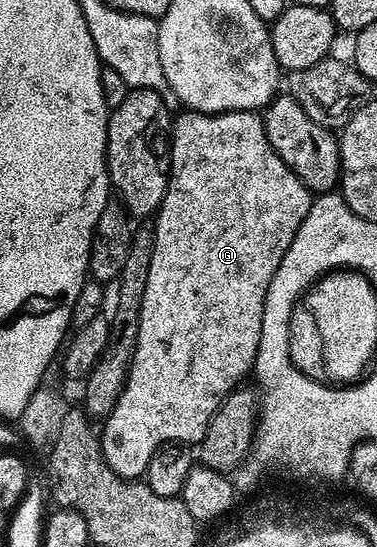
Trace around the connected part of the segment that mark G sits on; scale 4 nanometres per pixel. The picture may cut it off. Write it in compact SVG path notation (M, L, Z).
M182 112L182 117L171 125L171 156L169 159L169 186L165 188L165 198L161 208L155 214L154 254L151 255L151 267L147 276L146 291L143 292L142 311L139 315L137 345L132 353L128 377L122 387L118 401L108 417L104 418L102 429L99 429L101 450L105 461L120 477L130 479L144 478L147 463L151 463L151 455L163 445L170 443L200 443L207 431L210 419L225 400L228 393L242 384L245 376L253 373L255 355L259 351L259 331L263 331L263 299L267 299L267 287L271 287L271 279L275 279L275 271L279 271L279 263L283 263L283 255L287 255L287 247L291 247L291 239L295 239L295 231L307 219L307 211L313 206L310 191L291 169L283 163L283 159L271 147L265 134L264 120L256 112L240 113L195 113Z

